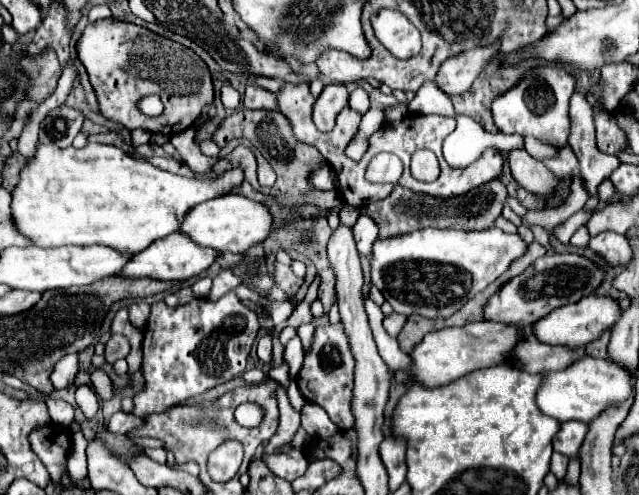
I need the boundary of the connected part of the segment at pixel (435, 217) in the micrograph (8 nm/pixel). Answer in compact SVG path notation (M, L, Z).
M500 179L488 181L460 197L454 199L438 199L422 193L414 193L406 187L394 185L394 191L376 203L374 207L374 221L380 227L380 239L390 239L398 235L412 233L416 229L424 227L436 227L436 229L464 229L464 231L480 231L494 225L496 217L502 213L502 205L506 199L506 187Z

